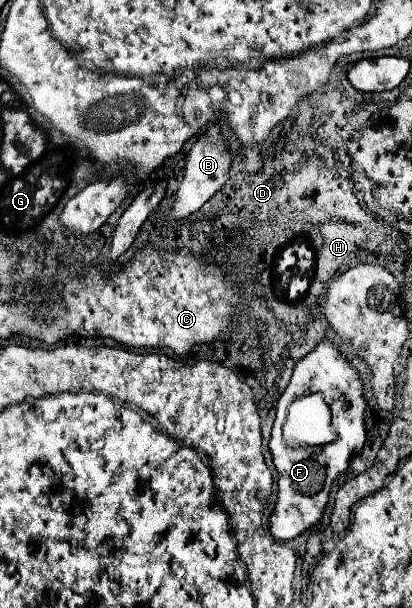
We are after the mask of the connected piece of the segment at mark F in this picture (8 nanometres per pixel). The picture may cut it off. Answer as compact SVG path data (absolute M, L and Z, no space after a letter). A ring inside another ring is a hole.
M321 341L307 357L297 361L291 381L283 395L277 401L277 417L273 423L273 435L269 441L269 449L273 455L273 463L279 473L279 493L275 509L269 517L269 531L279 541L289 541L301 535L305 529L313 527L327 505L331 483L339 473L343 473L351 459L363 449L365 443L365 395L363 395L363 381L359 377L359 371L341 355L341 351L331 341ZM321 391L325 395L327 405L333 413L333 427L337 431L337 441L321 445L321 447L309 447L309 445L287 445L283 439L283 421L287 407L303 397Z

